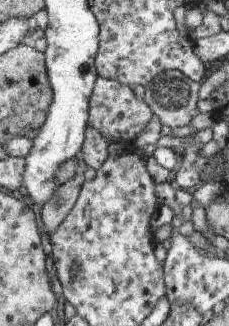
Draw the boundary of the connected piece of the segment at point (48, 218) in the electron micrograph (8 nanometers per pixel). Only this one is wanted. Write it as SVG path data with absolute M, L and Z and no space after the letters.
M82 154L76 159L81 163L81 172L68 183L62 183L61 186L57 188L52 199L44 205L41 210L43 223L49 236L50 234L56 233L64 223L64 220L70 215L70 212L72 212L74 206L77 204L79 193L85 183L84 170L86 170L88 166L85 164Z

